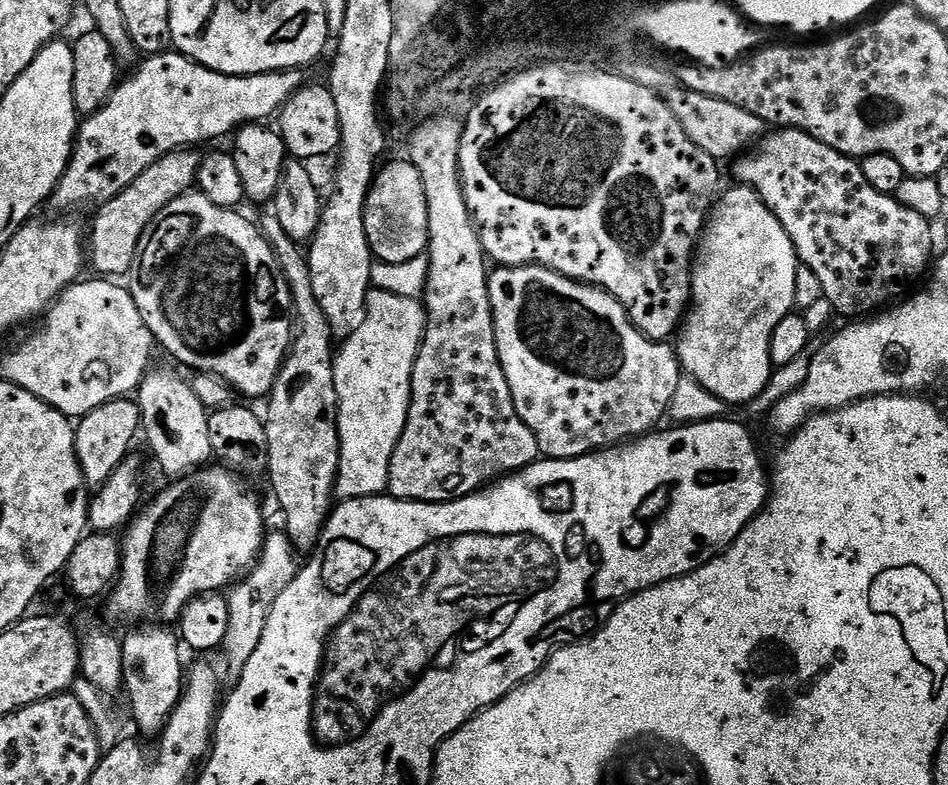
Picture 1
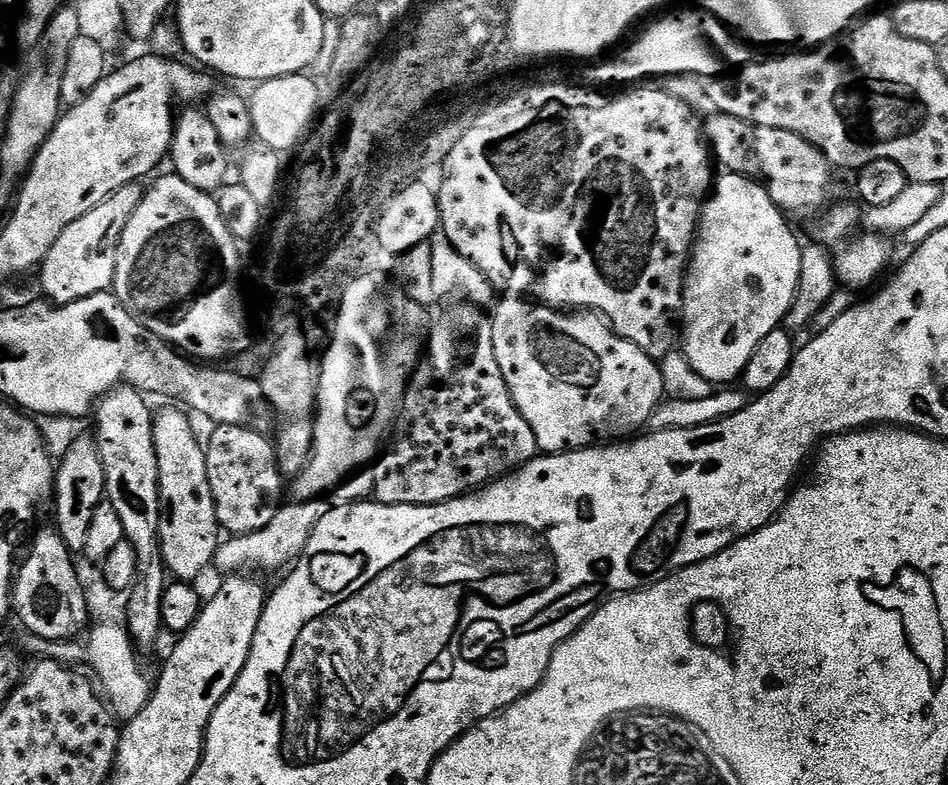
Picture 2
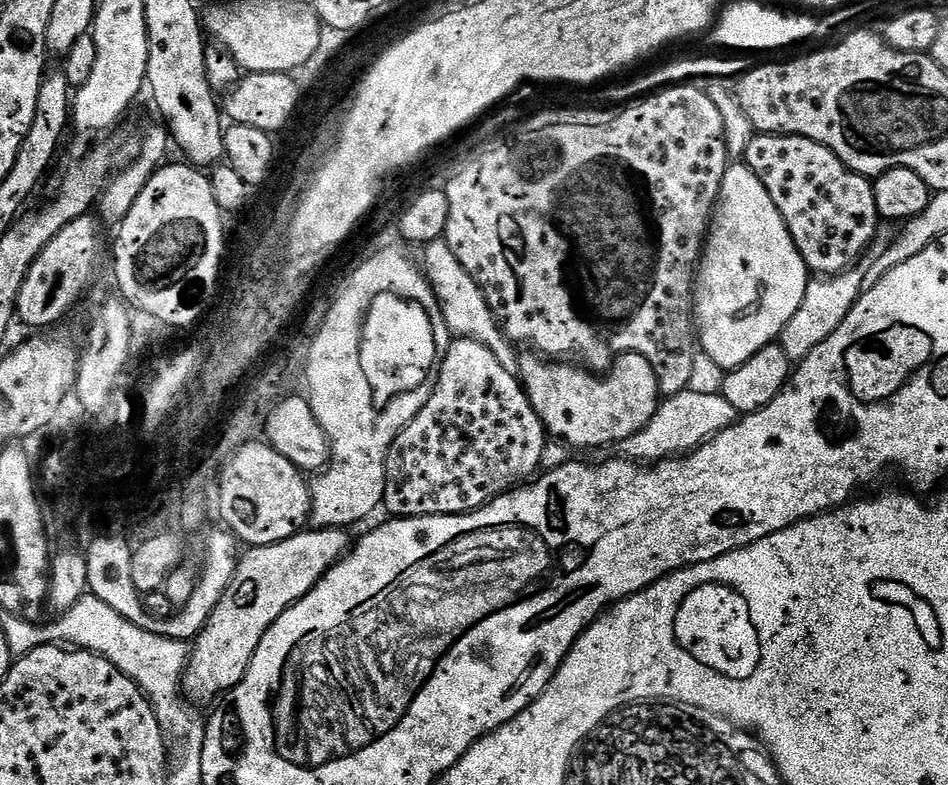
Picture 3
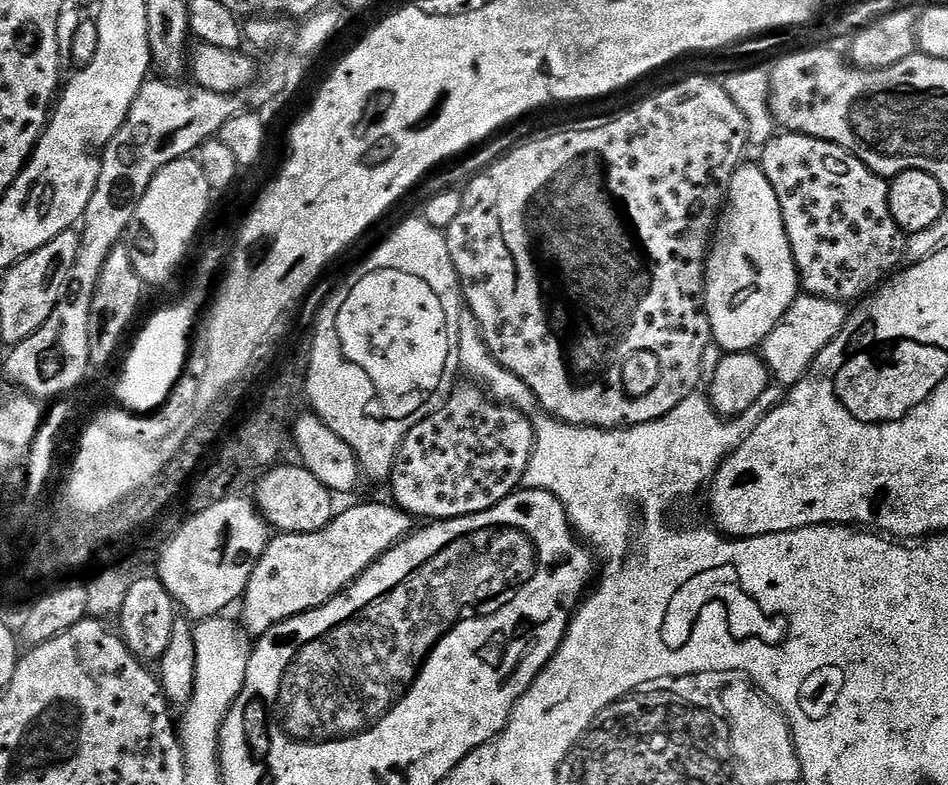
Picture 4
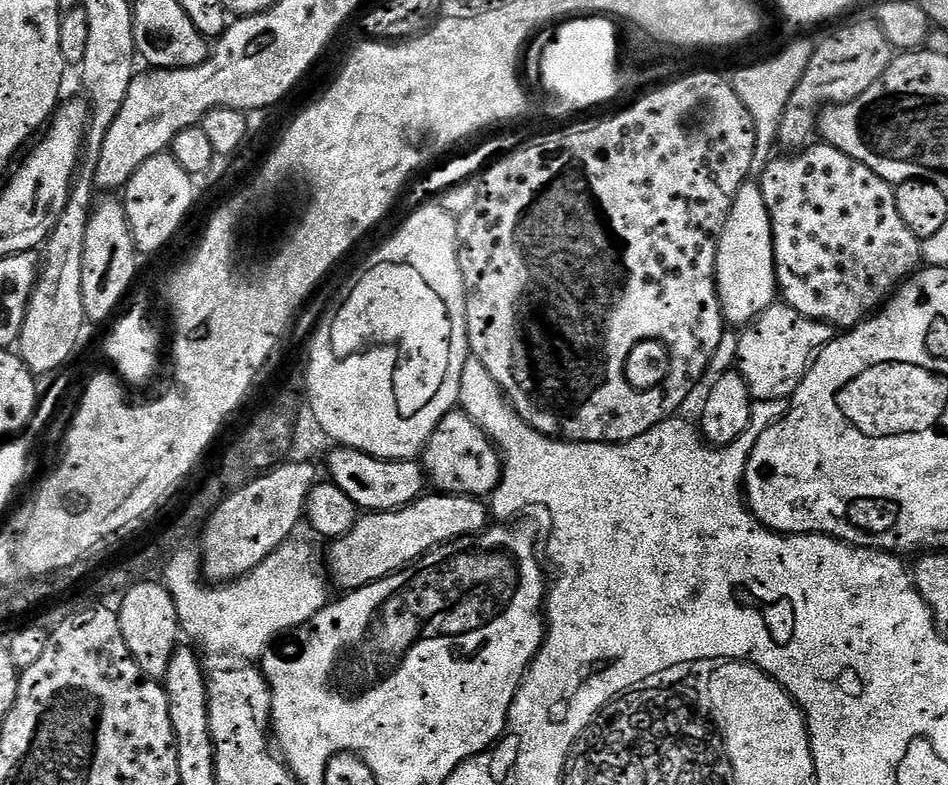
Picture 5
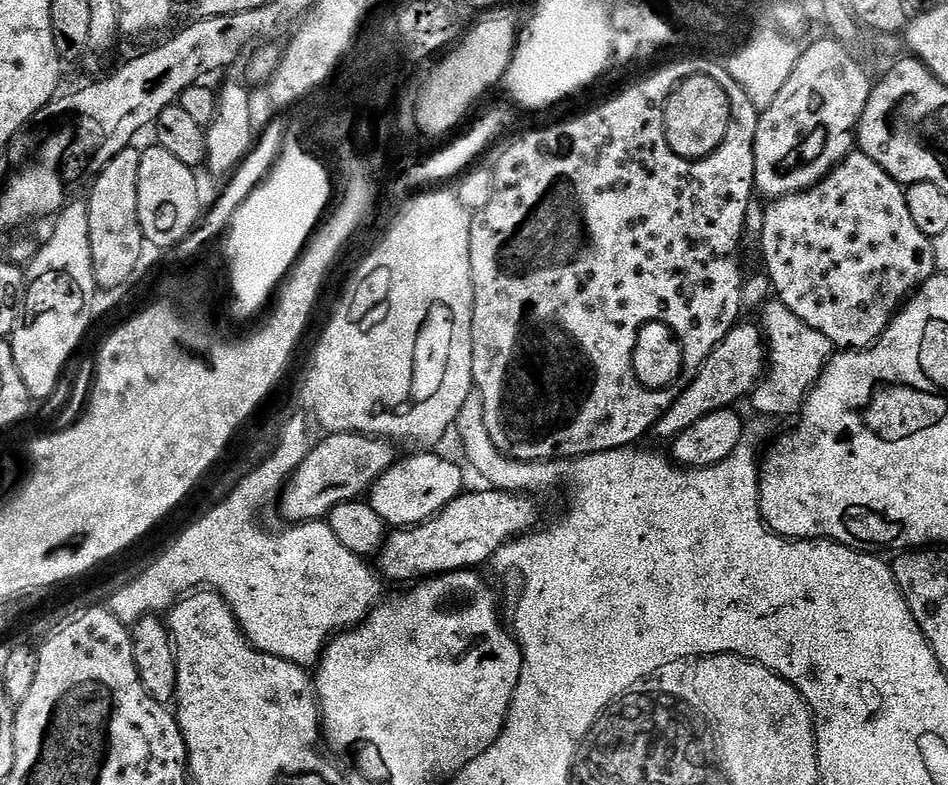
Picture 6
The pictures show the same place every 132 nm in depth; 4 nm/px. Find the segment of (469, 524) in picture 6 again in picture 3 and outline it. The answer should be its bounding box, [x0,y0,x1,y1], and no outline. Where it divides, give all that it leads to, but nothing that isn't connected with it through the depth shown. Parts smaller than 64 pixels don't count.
[182,528,350,701]

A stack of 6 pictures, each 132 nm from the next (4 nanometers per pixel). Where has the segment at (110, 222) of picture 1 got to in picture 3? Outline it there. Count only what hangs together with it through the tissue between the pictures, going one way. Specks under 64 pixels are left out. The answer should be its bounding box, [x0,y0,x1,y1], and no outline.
[16,215,102,330]

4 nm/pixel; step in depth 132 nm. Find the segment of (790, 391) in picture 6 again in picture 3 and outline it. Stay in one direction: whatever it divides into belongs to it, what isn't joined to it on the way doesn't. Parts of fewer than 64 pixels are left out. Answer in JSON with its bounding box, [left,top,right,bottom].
[778,266,864,362]

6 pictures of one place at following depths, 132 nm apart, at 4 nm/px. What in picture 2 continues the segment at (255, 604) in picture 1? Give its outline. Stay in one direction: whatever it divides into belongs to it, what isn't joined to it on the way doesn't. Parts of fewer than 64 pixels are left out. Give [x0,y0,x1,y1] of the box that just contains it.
[215,500,312,574]

